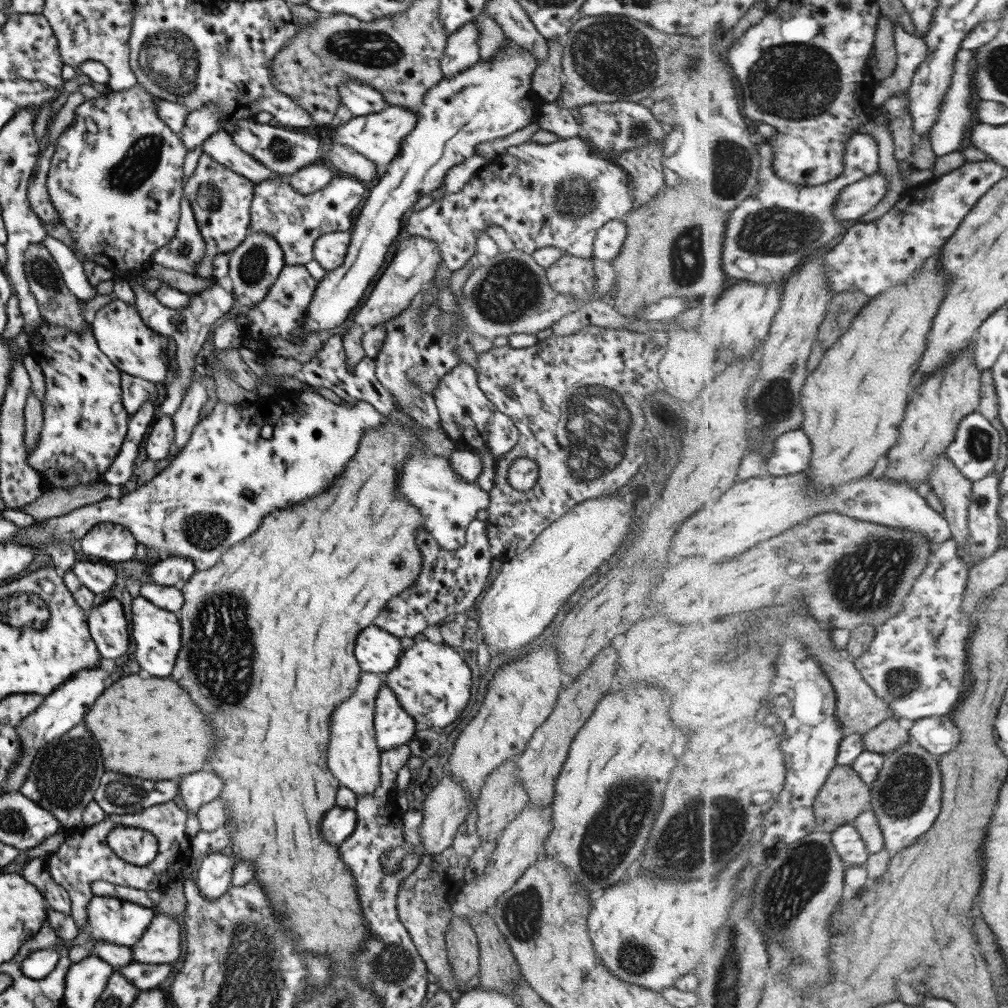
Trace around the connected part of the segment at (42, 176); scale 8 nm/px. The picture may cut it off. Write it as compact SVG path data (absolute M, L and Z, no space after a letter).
M49 144L41 156L36 159L35 174L28 180L26 195L30 208L41 221L48 223L60 223L58 216L52 207L52 202L46 191L46 176L50 165L50 158L54 151L54 144Z

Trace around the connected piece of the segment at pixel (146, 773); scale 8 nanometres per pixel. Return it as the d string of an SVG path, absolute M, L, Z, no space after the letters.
M133 674L133 676L125 676L125 678L119 678L117 682L113 682L109 688L105 688L105 692L101 692L101 696L95 700L95 704L91 706L91 710L87 712L87 718L85 718L85 726L89 728L89 732L95 736L97 740L97 746L101 750L101 756L105 760L105 770L111 768L113 772L121 772L121 774L129 774L129 776L141 776L141 780L157 781L157 780L171 780L175 776L183 776L183 774L189 774L189 772L197 772L203 768L211 748L215 746L215 738L213 738L213 730L209 728L209 720L199 712L199 708L189 700L189 694L183 692L183 688L179 688L177 682L169 680L169 678L147 678L143 680L141 676Z

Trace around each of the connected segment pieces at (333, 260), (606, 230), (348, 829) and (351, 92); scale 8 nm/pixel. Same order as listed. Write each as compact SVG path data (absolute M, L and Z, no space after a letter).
M329 232L320 235L312 247L312 258L325 271L333 271L344 260L350 240L350 232Z
M623 219L607 221L597 230L592 243L592 257L611 262L623 245L626 230Z
M333 806L324 811L318 826L318 833L323 840L327 840L329 845L338 847L353 832L355 823L356 814L353 808L347 810Z
M346 80L338 86L340 104L352 116L370 115L383 110L388 104L368 84L358 80Z

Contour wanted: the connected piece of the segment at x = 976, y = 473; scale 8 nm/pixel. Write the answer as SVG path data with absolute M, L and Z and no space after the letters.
M978 411L959 423L956 439L946 454L972 481L983 480L996 470L1002 433Z

